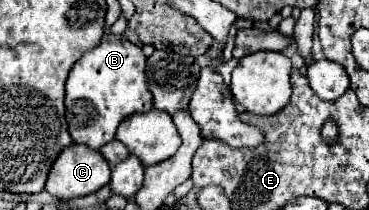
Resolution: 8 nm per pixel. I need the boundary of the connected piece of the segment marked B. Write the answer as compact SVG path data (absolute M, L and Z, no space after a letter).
M103 34L101 42L91 52L85 52L77 60L77 64L65 84L67 124L69 124L71 138L77 144L97 150L115 138L115 132L117 132L117 126L121 124L121 120L125 120L131 114L147 112L153 108L153 96L151 96L151 92L147 88L147 80L145 80L145 60L147 58L143 56L143 52L137 44L129 42L125 36L111 36L111 34Z

